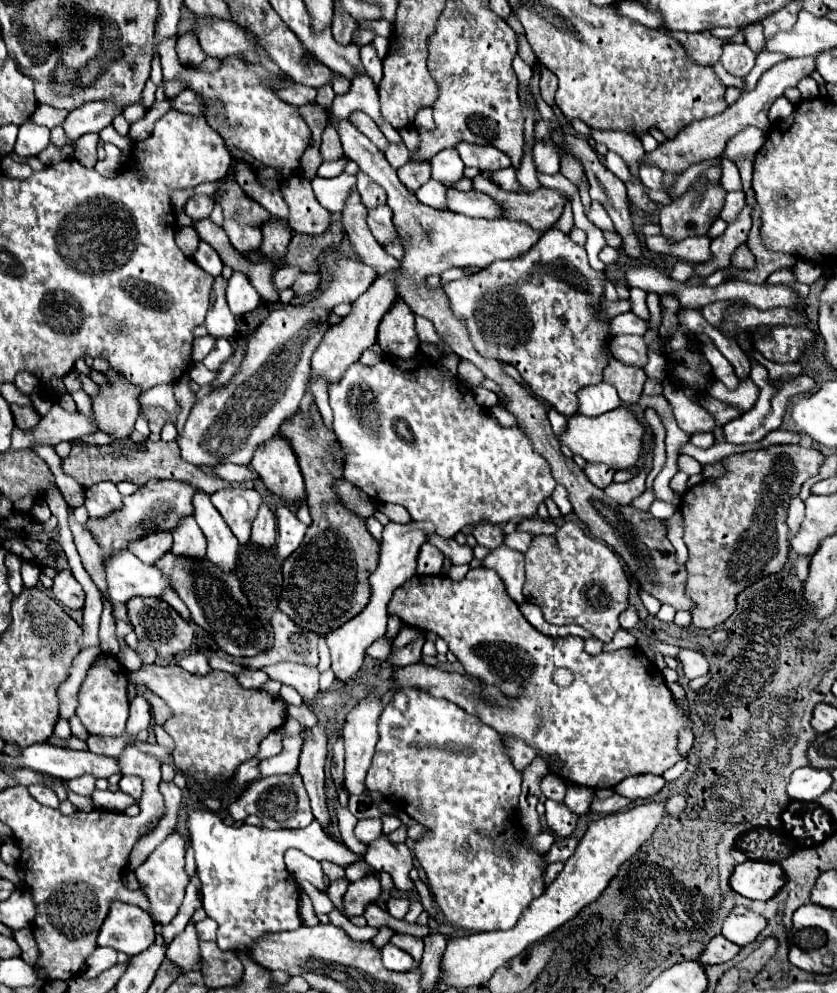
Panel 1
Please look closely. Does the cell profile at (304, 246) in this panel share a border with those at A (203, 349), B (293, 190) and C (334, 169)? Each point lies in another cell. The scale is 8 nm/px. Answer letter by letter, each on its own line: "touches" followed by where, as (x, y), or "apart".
A: apart
B: touches (312, 234)
C: apart

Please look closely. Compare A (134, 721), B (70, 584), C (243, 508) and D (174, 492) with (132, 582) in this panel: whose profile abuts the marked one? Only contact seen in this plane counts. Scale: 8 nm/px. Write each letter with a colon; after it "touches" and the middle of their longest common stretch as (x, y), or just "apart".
A: apart
B: apart
C: apart
D: touches (115, 551)

